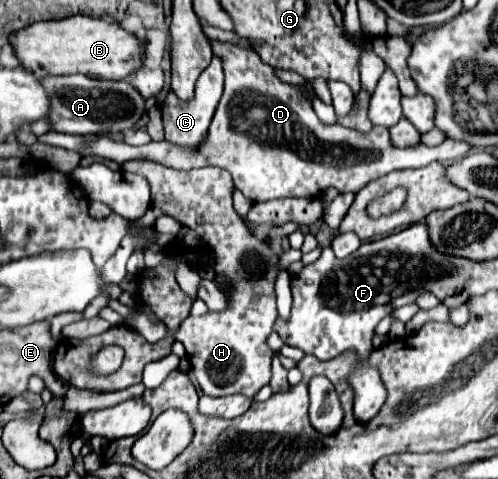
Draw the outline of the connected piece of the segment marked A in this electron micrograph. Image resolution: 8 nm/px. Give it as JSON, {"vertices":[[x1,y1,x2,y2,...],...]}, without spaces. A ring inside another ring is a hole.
{"vertices":[[83,74,71,76,45,76,41,78,41,86,49,96,49,114,47,122,51,130,65,134,97,134,97,132,113,132,113,122,137,122,145,110,145,100,139,92,123,80,99,80]]}

